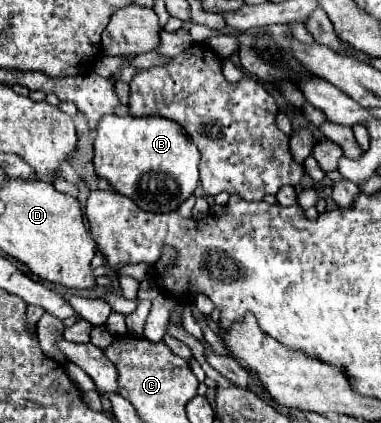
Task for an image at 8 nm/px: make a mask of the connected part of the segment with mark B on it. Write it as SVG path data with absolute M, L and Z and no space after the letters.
M106 115L98 125L98 135L94 139L94 173L108 179L108 183L122 195L134 199L134 203L152 213L176 211L182 201L186 201L198 187L198 161L200 153L190 143L188 135L178 127L178 123L164 117L118 117Z

